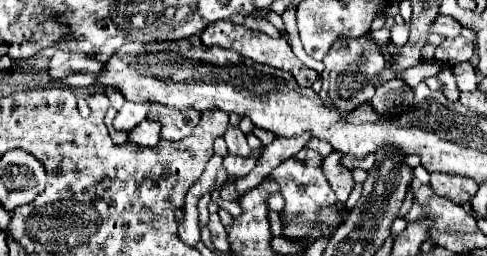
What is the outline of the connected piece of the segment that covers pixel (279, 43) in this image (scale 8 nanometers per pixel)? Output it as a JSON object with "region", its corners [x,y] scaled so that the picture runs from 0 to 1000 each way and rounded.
{"region":[[[448,78],[448,94],[427,94],[427,109],[411,133],[411,156],[415,156],[419,172],[452,172],[452,164],[460,164],[460,172],[472,180],[476,195],[493,203],[497,219],[505,219],[505,227],[513,227],[513,234],[522,234],[522,242],[554,250],[554,258],[575,266],[575,273],[591,273],[591,281],[600,281],[600,289],[608,297],[608,313],[612,313],[620,336],[637,336],[637,328],[645,320],[641,273],[632,273],[632,266],[604,219],[604,203],[600,203],[600,188],[595,188],[591,164],[583,164],[583,156],[575,156],[575,148],[554,148],[554,141],[546,141],[546,133],[530,125],[530,117],[513,117],[513,109],[505,109],[505,102],[480,94],[476,78]]]}

